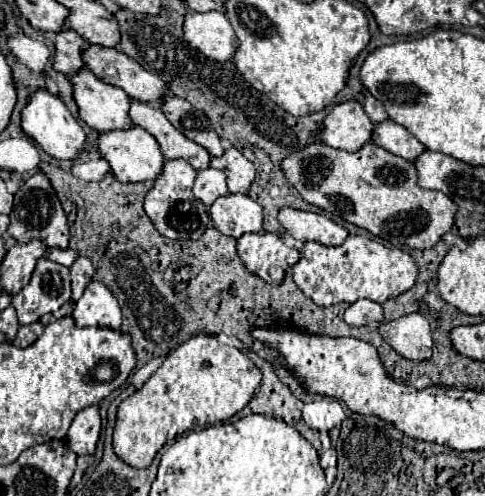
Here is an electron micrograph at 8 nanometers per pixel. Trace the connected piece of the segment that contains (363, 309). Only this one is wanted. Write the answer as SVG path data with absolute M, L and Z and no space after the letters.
M357 300L345 310L345 322L351 326L367 326L367 322L381 322L383 308L371 300Z

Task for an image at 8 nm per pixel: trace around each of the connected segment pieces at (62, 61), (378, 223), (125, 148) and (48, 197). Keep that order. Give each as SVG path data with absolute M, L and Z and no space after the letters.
M69 28L59 30L57 40L55 40L53 68L63 74L75 74L77 70L81 70L85 66L81 60L85 46L87 46L87 42L81 36L77 36L77 32L73 32Z
M313 142L287 156L281 162L281 170L305 202L365 228L393 246L419 250L431 248L455 222L457 206L449 196L419 188L413 162L395 156L373 142L365 144L357 152L335 150L323 142Z
M131 126L127 130L109 130L101 132L97 138L97 146L101 156L109 162L111 174L115 180L127 184L127 182L153 182L161 170L163 170L163 154L159 150L157 140L141 126Z
M35 174L27 182L21 184L21 188L15 194L15 206L13 206L13 212L9 214L9 218L11 218L11 224L9 224L7 232L17 242L41 240L47 248L61 248L61 250L65 250L69 246L67 216L61 208L57 194L53 192L49 180L43 174Z

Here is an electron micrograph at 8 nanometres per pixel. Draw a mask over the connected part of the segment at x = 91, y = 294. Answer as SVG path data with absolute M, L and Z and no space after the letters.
M89 282L85 288L85 294L75 304L73 322L81 328L85 326L101 326L119 330L121 326L121 308L115 300L115 296L101 284L101 282Z

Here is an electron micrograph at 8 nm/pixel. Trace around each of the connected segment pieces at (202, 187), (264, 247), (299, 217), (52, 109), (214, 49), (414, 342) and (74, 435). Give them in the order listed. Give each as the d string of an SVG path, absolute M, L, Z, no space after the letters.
M205 168L197 172L195 184L193 184L193 196L201 200L205 206L211 206L219 196L225 196L227 184L225 184L225 172L215 168Z
M245 234L237 238L237 254L249 272L263 278L267 284L277 286L283 282L285 272L297 264L301 254L283 244L277 234Z
M285 206L279 210L277 218L279 218L281 226L295 240L301 240L301 242L315 240L325 246L341 246L343 240L349 236L349 232L343 226L335 224L333 220L329 220L323 214L303 212L303 210L295 210L295 208Z
M39 88L27 98L25 108L21 110L21 130L29 138L33 138L43 148L43 152L59 160L77 158L77 152L81 152L85 146L85 132L81 124L71 116L71 112L65 108L61 98L55 94L49 94L49 90L45 88Z
M187 12L183 36L191 48L199 50L211 60L227 62L237 50L237 36L223 12Z
M419 312L381 324L379 334L407 360L421 362L431 358L431 348L433 348L431 328L427 318L421 316Z
M89 406L77 412L65 440L75 454L95 454L99 432L101 432L99 408Z

